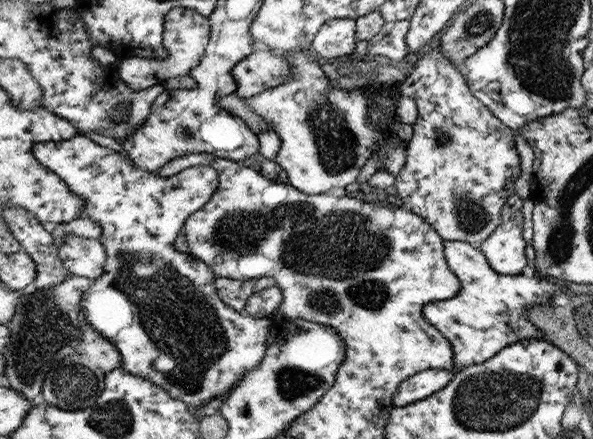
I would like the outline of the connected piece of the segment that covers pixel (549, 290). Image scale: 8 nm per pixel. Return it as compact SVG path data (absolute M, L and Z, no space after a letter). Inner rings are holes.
M444 242L444 253L449 268L460 278L460 293L449 300L433 301L425 313L429 313L429 323L437 325L437 330L441 329L441 334L452 343L457 371L491 360L505 347L519 341L544 340L544 334L529 321L527 309L536 304L553 305L549 301L563 295L557 284L522 273L501 274L489 263L487 255L469 242Z

